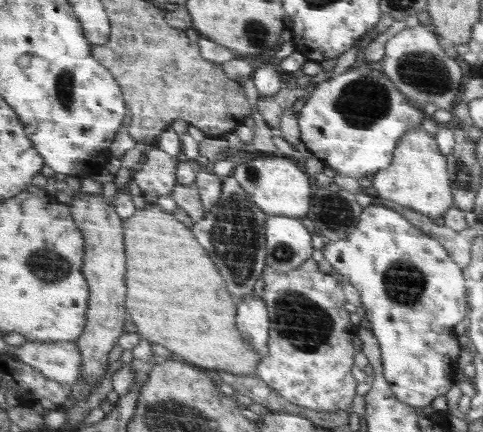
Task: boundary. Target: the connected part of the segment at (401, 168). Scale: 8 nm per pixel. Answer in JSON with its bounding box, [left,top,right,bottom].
[371,127,454,218]

